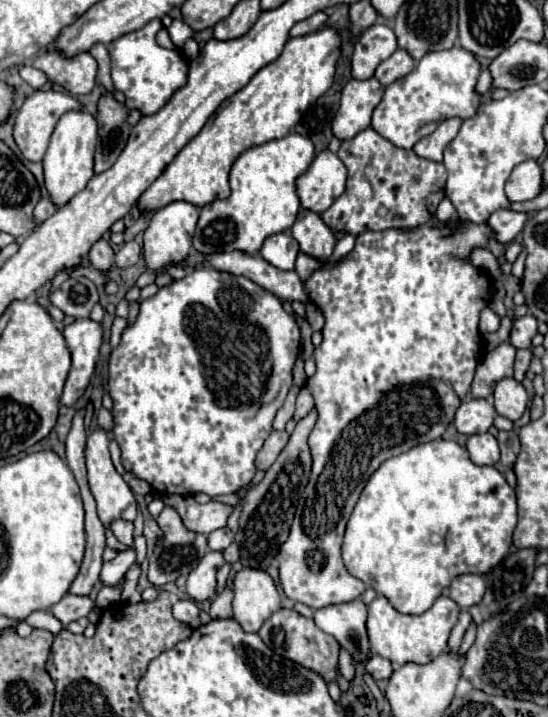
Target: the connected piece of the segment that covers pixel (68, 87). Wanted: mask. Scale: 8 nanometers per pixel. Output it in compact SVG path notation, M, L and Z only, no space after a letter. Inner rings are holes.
M43 51L33 61L33 67L41 69L51 83L61 85L71 95L91 93L97 85L97 61L89 53L67 59L57 51Z

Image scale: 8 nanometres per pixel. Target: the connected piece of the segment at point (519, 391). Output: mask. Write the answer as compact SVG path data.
M501 379L495 387L495 409L499 415L517 421L527 409L527 391L519 381Z

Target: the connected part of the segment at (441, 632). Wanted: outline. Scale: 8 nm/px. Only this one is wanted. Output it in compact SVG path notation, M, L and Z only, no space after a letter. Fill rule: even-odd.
M377 595L375 601L369 605L369 617L367 617L367 633L369 633L371 651L389 659L395 667L405 665L409 661L425 665L445 651L449 633L457 623L459 611L461 609L455 601L451 601L447 595L441 595L425 613L403 615L395 611L383 595Z

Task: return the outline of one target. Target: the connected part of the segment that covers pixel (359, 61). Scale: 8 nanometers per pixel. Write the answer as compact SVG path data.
M375 23L371 25L361 41L355 45L351 71L355 79L369 79L373 77L377 65L385 61L389 55L393 55L397 49L397 39L391 27Z

